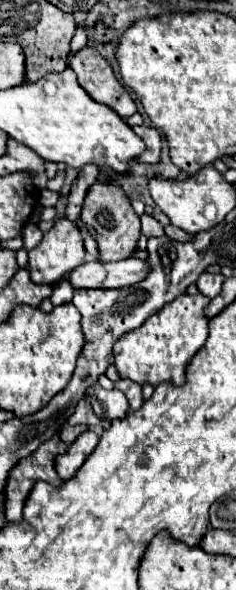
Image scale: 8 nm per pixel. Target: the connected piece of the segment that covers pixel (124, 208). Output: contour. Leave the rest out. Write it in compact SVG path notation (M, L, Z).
M96 181L84 199L84 209L82 209L80 221L88 229L88 233L94 237L94 241L98 243L98 253L100 253L98 261L102 261L102 263L128 259L128 257L132 257L132 253L138 247L140 217L134 213L130 199L116 185Z

